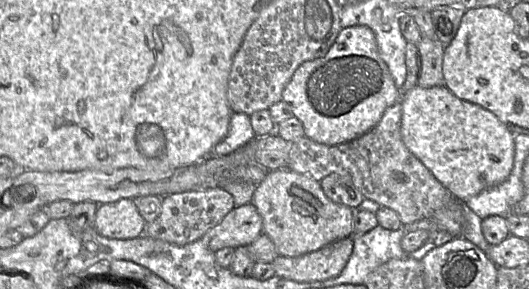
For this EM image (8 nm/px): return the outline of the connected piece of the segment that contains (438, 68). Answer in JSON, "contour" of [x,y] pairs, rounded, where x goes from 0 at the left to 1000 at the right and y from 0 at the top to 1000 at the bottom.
{"contour":[[[802,131],[790,152],[794,256],[790,294],[817,304],[839,294],[837,197],[841,159],[824,131]]]}

